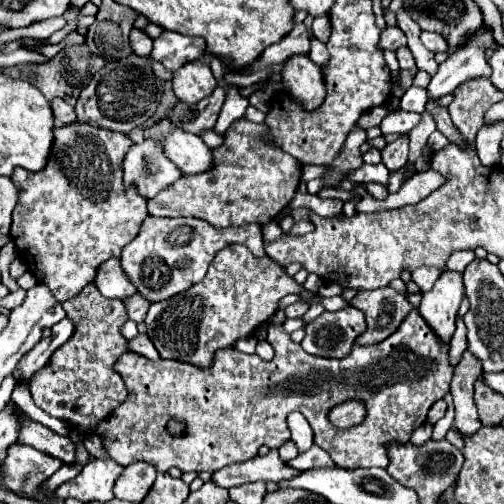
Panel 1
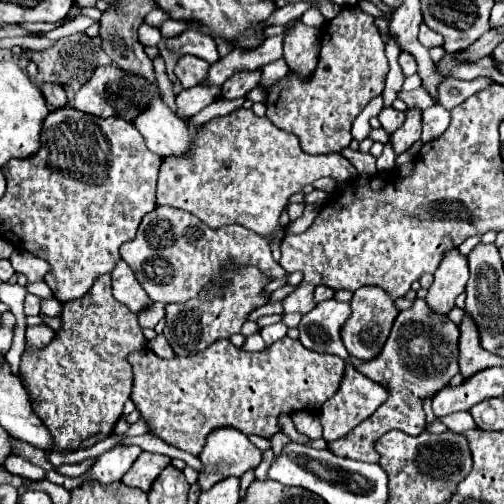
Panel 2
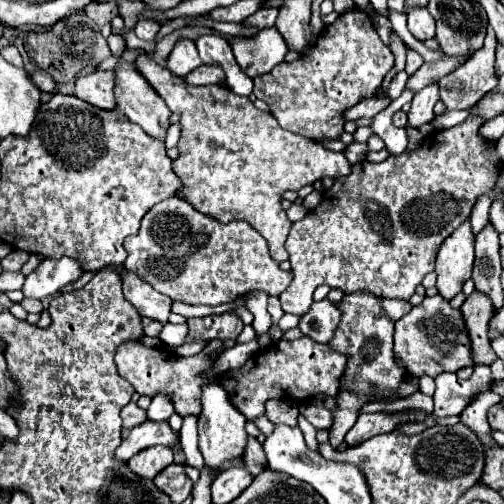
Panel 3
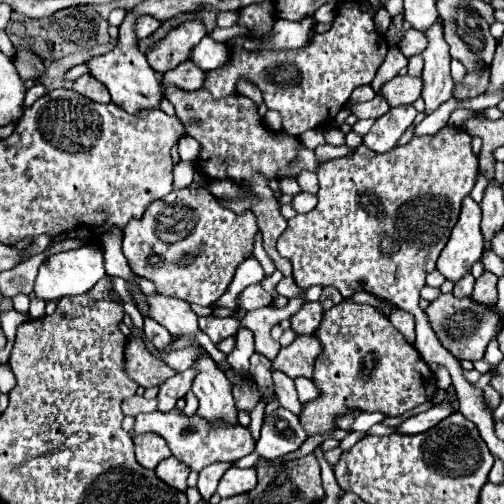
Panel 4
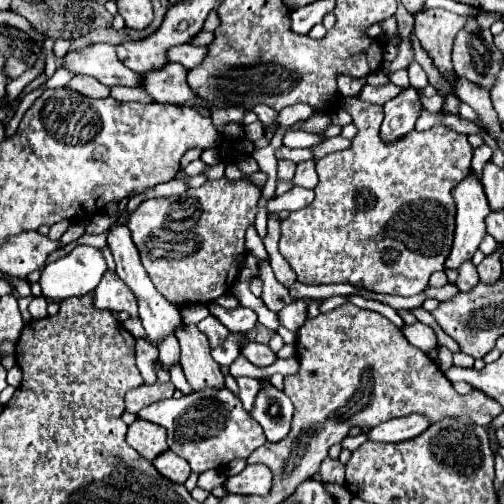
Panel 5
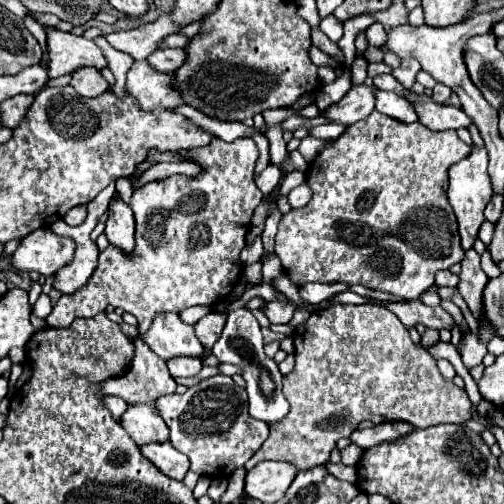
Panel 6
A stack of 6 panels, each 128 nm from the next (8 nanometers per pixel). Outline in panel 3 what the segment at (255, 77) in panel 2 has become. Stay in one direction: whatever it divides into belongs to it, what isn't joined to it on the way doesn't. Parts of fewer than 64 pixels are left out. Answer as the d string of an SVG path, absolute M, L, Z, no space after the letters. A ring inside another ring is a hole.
M276 26L264 28L250 38L228 36L226 40L232 44L240 68L244 68L244 72L248 72L248 76L252 78L272 70L290 52L286 40L282 38Z

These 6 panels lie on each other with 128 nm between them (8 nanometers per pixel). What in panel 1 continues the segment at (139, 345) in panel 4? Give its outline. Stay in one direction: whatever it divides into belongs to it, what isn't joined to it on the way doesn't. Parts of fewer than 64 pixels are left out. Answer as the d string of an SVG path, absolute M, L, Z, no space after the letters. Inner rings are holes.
M414 308L400 328L380 344L372 344L368 348L352 348L352 352L342 360L316 358L302 350L300 344L292 342L290 334L282 332L281 325L269 326L267 337L275 339L275 354L270 362L264 362L256 354L244 354L236 348L218 350L214 354L214 362L208 368L198 368L180 360L148 360L136 352L126 352L116 362L116 372L122 374L128 398L110 414L104 426L96 430L102 436L102 442L118 464L134 464L138 460L146 460L156 466L160 472L168 472L172 466L178 466L182 472L190 470L206 470L214 472L232 462L248 460L256 456L258 448L266 444L268 448L278 448L290 438L290 430L286 424L286 416L294 410L300 410L314 428L314 442L324 448L334 464L342 468L370 468L370 466L388 466L386 442L396 440L400 444L408 442L412 432L426 422L426 414L430 406L444 398L450 388L450 380L454 374L454 366L450 364L448 350L450 344L444 344L440 336L422 320L420 312ZM358 398L368 404L368 416L364 424L358 428L338 430L328 424L328 408L338 404L338 400ZM170 420L186 422L186 430L180 436L172 436L168 432Z

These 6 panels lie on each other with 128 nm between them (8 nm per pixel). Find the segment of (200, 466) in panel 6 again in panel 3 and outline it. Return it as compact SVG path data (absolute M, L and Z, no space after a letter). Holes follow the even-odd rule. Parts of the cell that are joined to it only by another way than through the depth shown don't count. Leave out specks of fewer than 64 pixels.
M144 420L142 424L134 426L130 436L120 444L120 450L116 450L116 458L126 462L142 448L148 448L154 444L162 444L162 446L168 446L172 450L182 450L180 434L174 432L168 422Z

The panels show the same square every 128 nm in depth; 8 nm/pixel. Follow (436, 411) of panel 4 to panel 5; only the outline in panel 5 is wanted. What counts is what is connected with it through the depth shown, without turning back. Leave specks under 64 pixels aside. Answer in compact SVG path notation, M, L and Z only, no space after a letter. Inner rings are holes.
M402 416L402 418L392 418L384 424L374 426L366 438L370 442L390 442L390 444L398 444L402 440L410 440L420 436L426 428L428 428L428 420L424 420L424 416Z

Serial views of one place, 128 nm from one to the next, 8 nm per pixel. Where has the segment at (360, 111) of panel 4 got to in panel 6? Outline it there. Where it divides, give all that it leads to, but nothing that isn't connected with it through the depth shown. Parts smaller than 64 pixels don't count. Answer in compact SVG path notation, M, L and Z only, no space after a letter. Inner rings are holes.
M372 112L366 120L360 120L360 124L352 124L344 130L342 136L338 136L336 140L330 140L322 152L310 162L310 170L306 176L306 184L312 188L312 200L302 206L302 208L294 208L288 214L284 214L280 226L278 226L278 234L276 234L276 244L274 250L282 262L282 268L286 270L286 275L298 287L307 283L334 284L334 282L344 282L344 284L364 284L370 290L382 290L394 296L420 296L426 288L430 288L434 284L434 274L438 270L446 270L452 264L460 262L464 258L464 248L460 242L460 234L458 234L458 222L456 216L452 212L452 206L446 200L446 186L448 186L448 168L462 160L464 156L468 156L470 146L466 146L454 130L442 130L442 132L434 132L430 128L426 128L420 122L412 122L412 124L404 124L400 120L394 120L386 114L380 112ZM356 228L364 230L364 236L356 234ZM364 238L364 240L362 240Z

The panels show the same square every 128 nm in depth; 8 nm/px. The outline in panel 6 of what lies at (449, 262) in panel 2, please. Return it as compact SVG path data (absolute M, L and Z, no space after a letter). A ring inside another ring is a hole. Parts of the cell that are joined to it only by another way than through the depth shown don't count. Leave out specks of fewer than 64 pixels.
M472 146L470 154L466 158L462 158L458 164L452 164L452 168L448 170L450 176L450 184L448 184L448 202L454 208L454 214L458 218L458 230L462 236L462 246L464 250L470 250L480 224L484 222L484 204L488 204L488 200L492 198L492 180L488 176L488 152L484 146Z

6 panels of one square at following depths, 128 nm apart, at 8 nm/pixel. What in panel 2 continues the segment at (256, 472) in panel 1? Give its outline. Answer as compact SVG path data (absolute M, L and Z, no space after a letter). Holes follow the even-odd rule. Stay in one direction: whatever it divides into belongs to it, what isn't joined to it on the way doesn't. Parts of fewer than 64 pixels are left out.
M220 426L206 436L206 444L204 444L204 450L200 452L200 460L202 460L202 470L198 474L198 486L202 492L206 492L216 482L220 482L228 476L242 476L246 470L256 468L262 460L262 452L238 428Z

